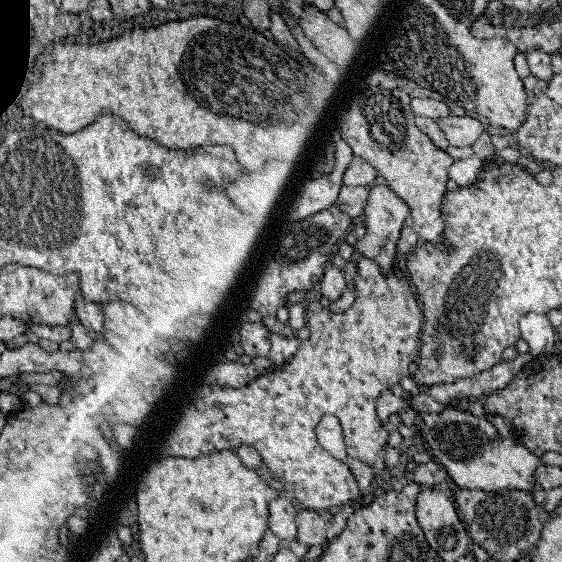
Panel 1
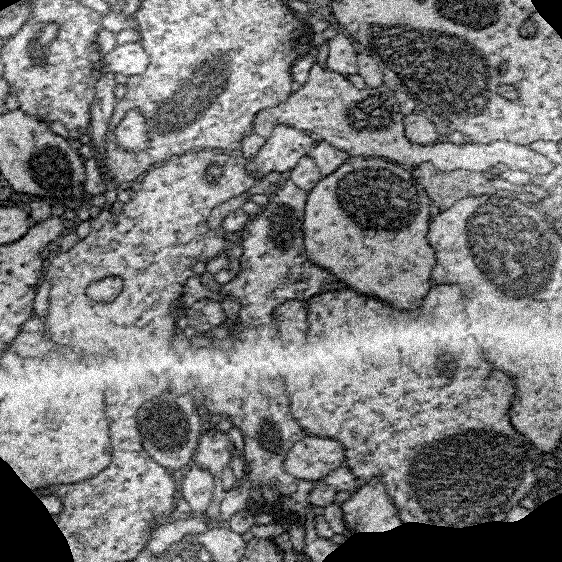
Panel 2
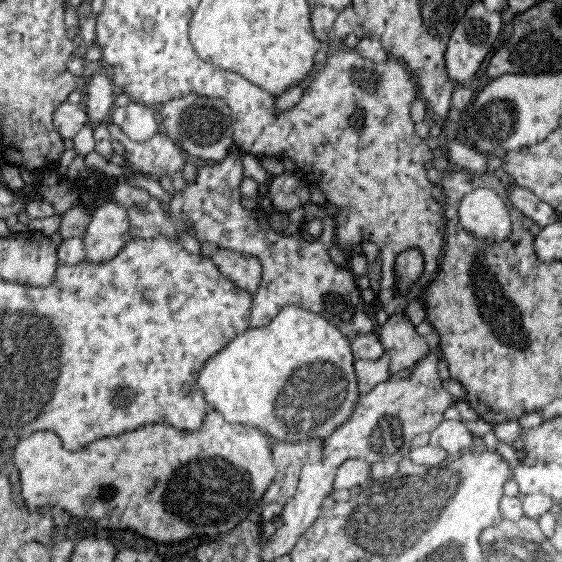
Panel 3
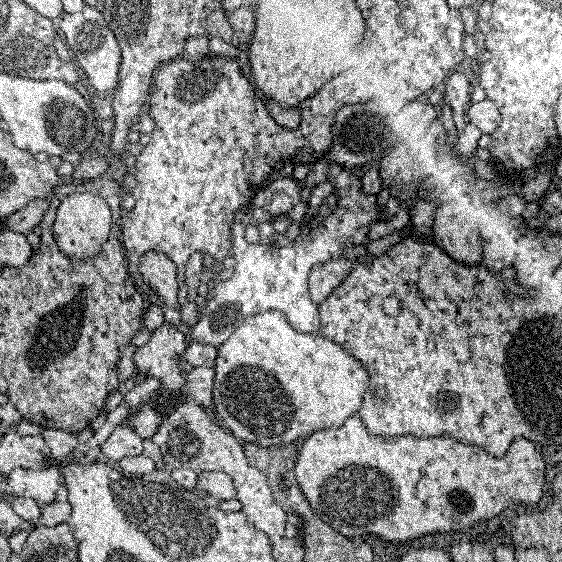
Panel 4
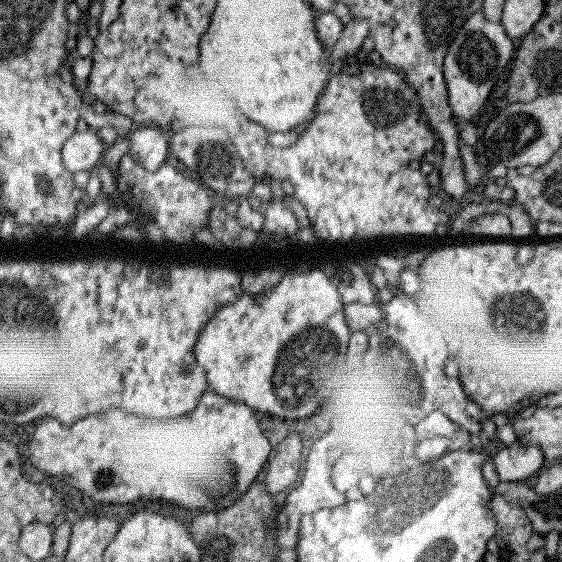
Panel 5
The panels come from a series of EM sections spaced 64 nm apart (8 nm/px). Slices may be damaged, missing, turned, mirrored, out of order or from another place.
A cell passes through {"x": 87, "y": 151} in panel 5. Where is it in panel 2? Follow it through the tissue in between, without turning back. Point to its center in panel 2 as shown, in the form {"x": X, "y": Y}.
{"x": 227, "y": 547}

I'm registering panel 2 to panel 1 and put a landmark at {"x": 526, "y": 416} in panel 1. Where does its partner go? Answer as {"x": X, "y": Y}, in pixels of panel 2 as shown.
{"x": 54, "y": 104}

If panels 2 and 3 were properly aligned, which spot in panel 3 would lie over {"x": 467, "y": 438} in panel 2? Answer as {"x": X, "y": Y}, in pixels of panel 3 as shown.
{"x": 51, "y": 381}

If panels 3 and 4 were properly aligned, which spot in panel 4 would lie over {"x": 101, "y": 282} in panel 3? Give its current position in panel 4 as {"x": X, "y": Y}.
{"x": 466, "y": 287}

